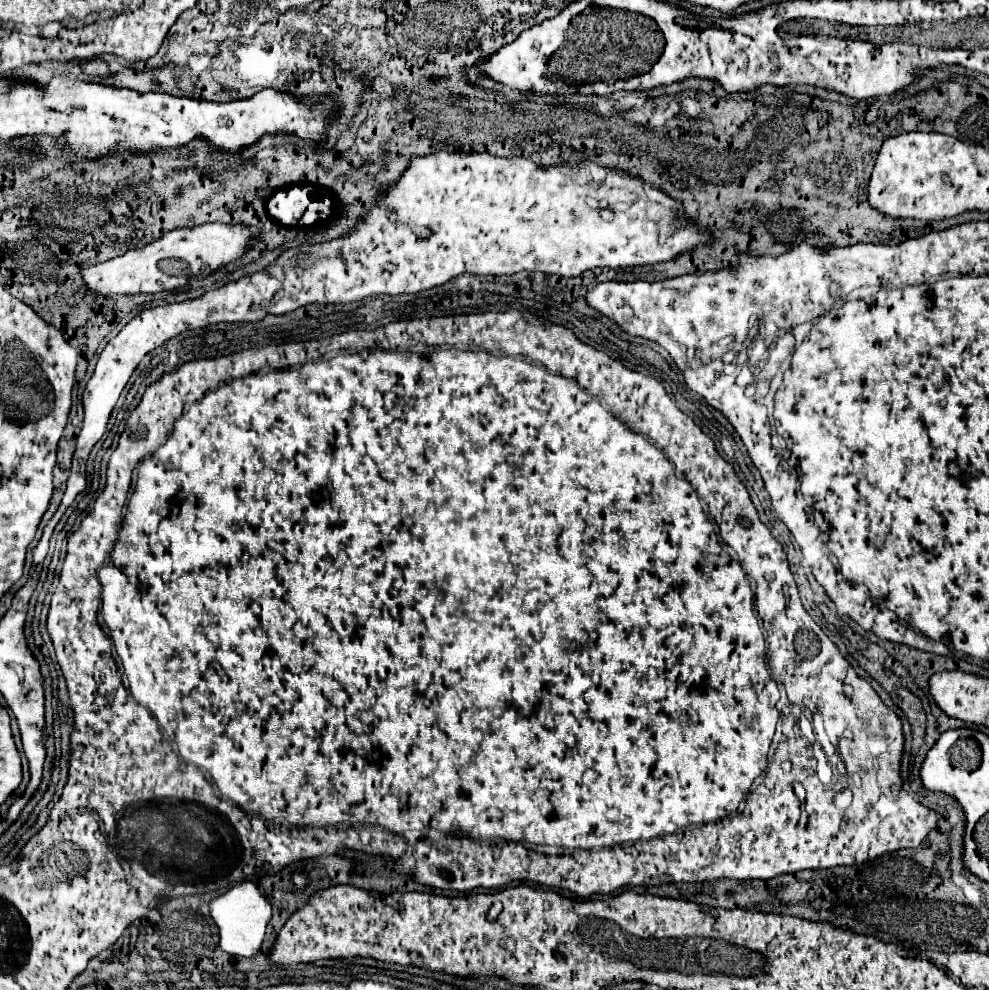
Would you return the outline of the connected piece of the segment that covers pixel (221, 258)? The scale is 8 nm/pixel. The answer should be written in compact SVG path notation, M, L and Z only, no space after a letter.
M200 224L192 228L174 228L144 248L132 248L122 256L86 268L84 282L104 296L140 292L156 294L162 290L174 290L190 284L194 278L206 276L226 262L236 260L252 236L254 232L250 228L234 224Z

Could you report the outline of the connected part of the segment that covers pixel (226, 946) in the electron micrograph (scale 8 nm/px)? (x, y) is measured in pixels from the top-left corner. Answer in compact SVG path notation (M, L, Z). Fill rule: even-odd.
M244 880L244 882L236 884L234 888L230 888L226 894L222 894L210 902L210 916L220 930L220 948L222 950L232 956L252 958L262 948L264 930L266 930L268 922L272 920L272 904L254 882Z

